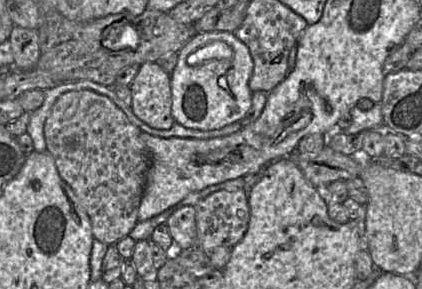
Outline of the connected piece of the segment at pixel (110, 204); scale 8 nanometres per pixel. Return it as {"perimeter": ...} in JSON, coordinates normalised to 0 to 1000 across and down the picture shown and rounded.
{"perimeter":[[[192,308],[161,315],[140,332],[104,429],[107,491],[111,519],[123,533],[142,612],[171,651],[192,709],[213,751],[218,810],[225,827],[254,844],[270,848],[289,824],[306,813],[327,768],[327,727],[344,651],[346,599],[355,571],[353,522],[332,474],[336,450],[318,433],[299,394],[254,332],[220,311]]]}

